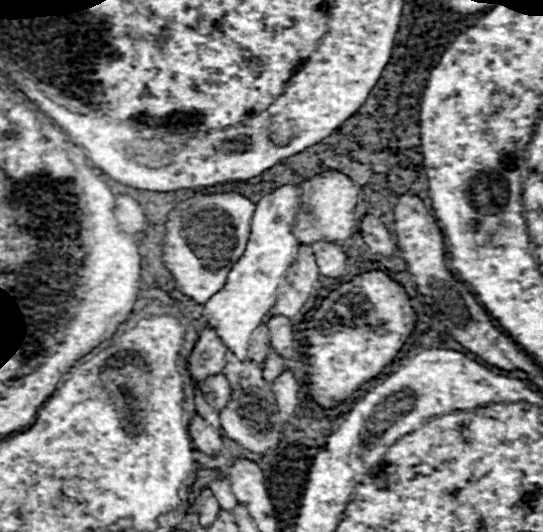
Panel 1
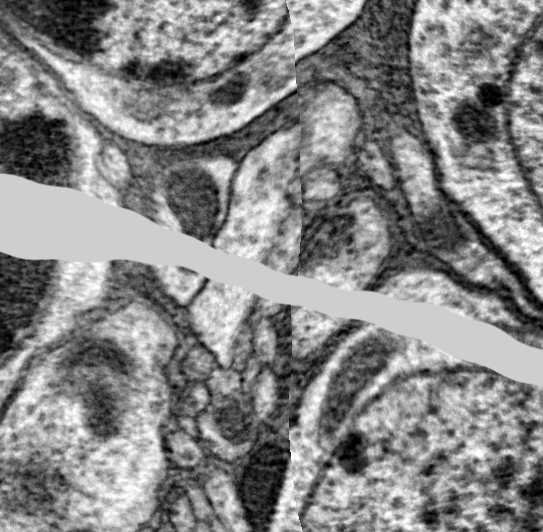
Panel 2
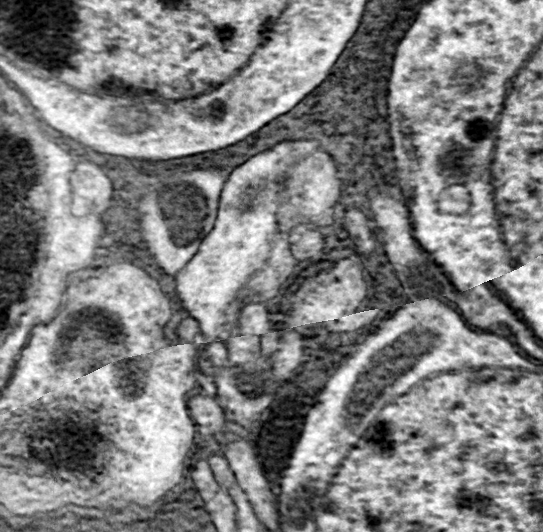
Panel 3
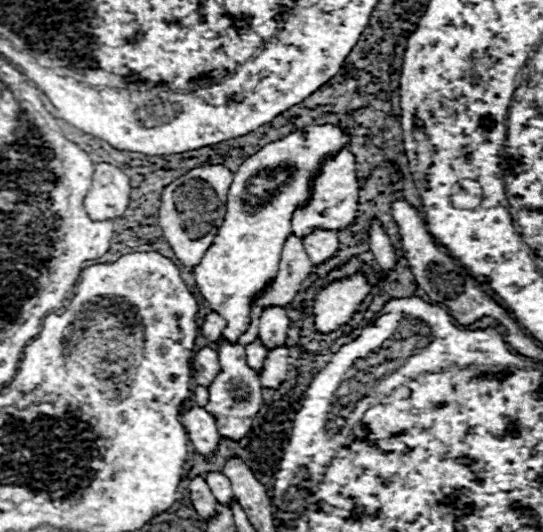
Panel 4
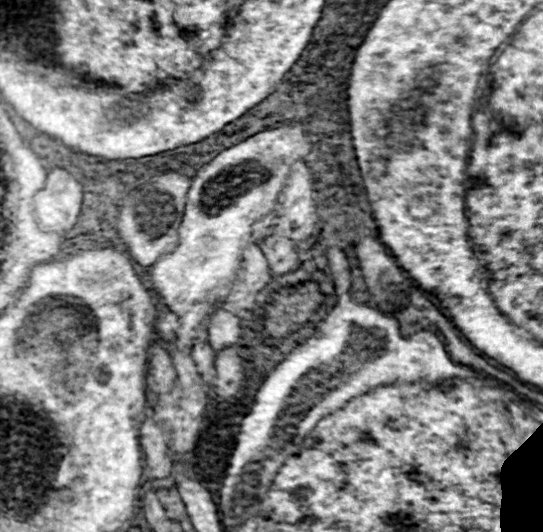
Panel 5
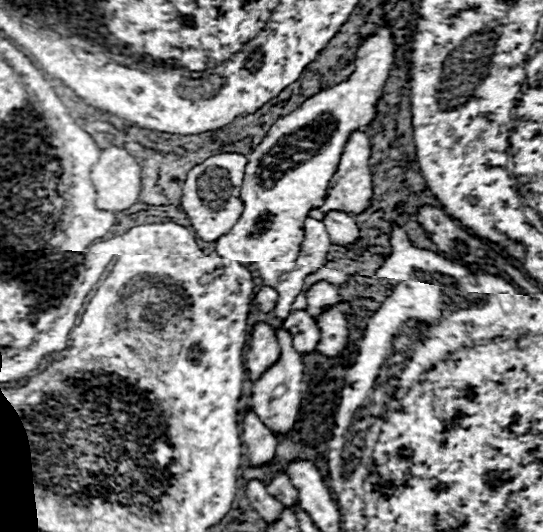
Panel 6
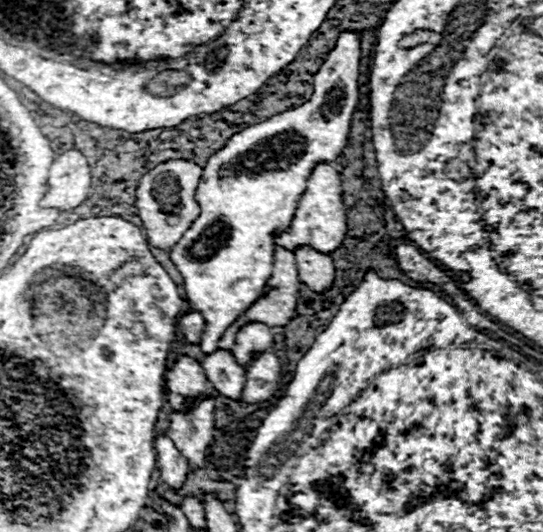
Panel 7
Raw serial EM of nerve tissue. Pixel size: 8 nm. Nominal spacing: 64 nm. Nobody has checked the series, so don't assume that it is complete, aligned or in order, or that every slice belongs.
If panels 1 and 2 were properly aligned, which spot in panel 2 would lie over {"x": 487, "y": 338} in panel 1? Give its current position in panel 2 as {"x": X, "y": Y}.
{"x": 475, "y": 255}

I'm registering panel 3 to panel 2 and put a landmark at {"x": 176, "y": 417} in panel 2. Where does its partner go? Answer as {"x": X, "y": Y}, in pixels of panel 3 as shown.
{"x": 193, "y": 373}

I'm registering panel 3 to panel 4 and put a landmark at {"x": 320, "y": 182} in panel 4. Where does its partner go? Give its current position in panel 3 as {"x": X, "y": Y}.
{"x": 307, "y": 191}

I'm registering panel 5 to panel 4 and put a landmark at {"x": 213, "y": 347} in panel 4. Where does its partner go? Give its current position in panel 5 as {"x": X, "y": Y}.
{"x": 162, "y": 342}

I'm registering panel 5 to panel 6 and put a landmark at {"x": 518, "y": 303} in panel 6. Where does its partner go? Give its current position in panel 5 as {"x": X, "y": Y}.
{"x": 413, "y": 351}

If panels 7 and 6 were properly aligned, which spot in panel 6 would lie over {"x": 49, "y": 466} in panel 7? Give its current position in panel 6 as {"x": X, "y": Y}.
{"x": 150, "y": 476}

